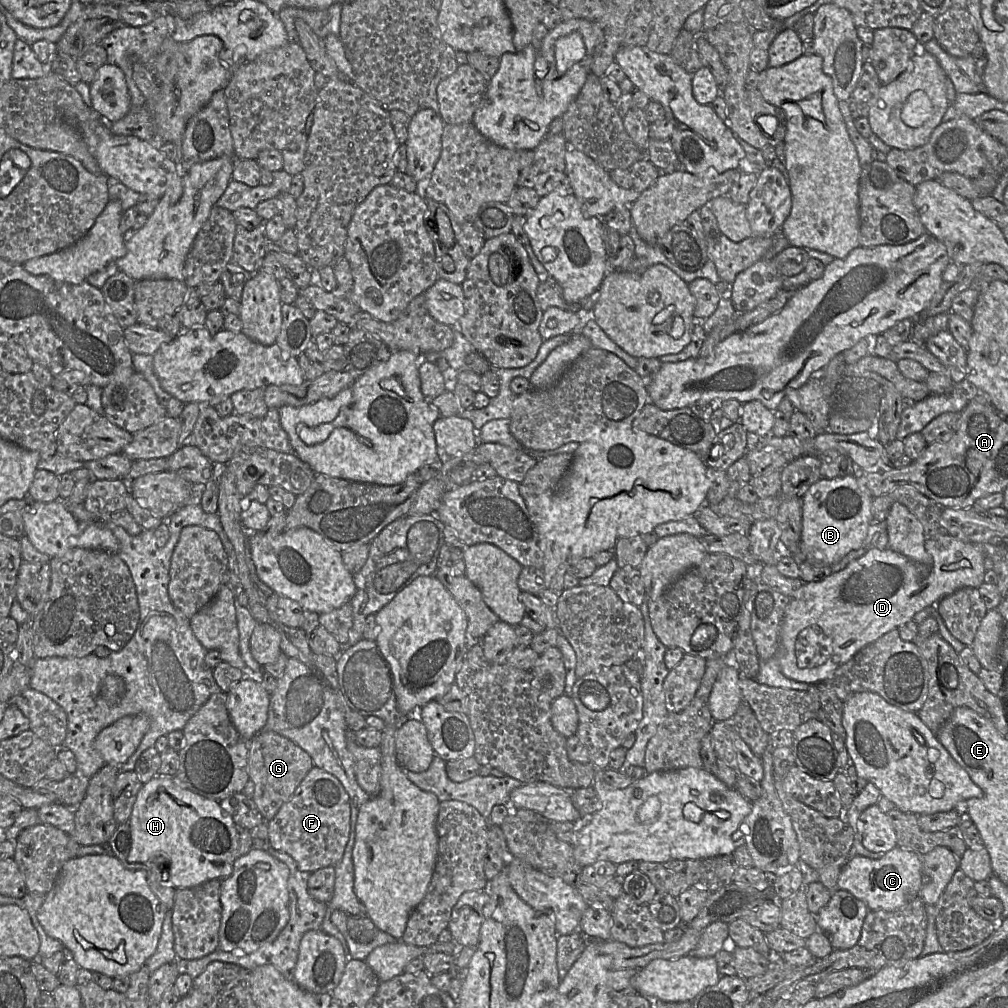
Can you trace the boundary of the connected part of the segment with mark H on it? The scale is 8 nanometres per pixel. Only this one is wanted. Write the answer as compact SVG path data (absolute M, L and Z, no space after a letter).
M157 775L143 784L133 805L129 825L132 846L127 863L144 863L147 868L161 865L169 874L169 886L174 889L191 888L213 879L224 879L231 875L239 848L237 825L218 801L210 800L184 788L173 776Z

